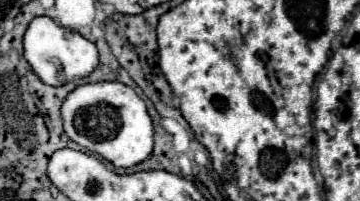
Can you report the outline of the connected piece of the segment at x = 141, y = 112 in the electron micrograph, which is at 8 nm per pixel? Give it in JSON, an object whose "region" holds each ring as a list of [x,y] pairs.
{"region":[[[119,81],[87,83],[77,87],[61,107],[65,133],[89,149],[111,161],[115,167],[135,167],[145,161],[153,151],[153,123],[147,113],[145,101],[127,85]]]}

